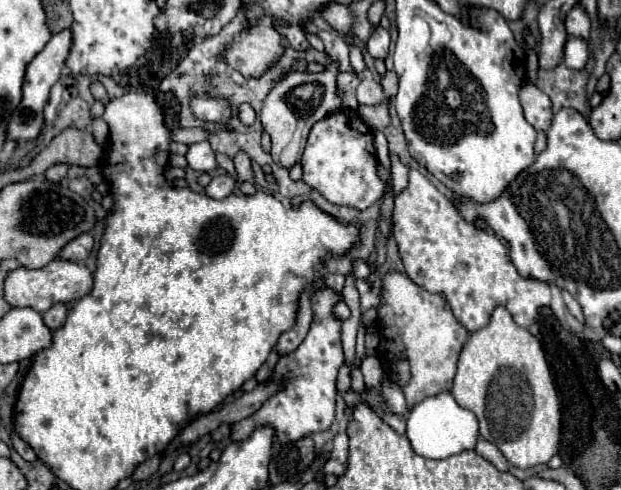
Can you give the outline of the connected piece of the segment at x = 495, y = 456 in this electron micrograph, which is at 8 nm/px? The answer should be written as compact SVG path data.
M478 439L476 451L478 451L478 455L482 455L490 463L494 463L494 467L498 467L498 471L506 471L508 469L508 461L504 459L504 455L492 443L488 443L484 439Z

